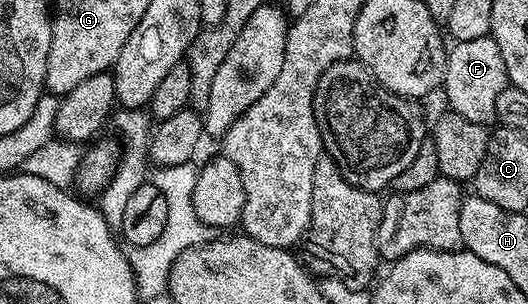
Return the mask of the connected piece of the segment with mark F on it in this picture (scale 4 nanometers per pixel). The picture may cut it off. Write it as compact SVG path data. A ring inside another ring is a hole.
M489 35L478 37L475 41L454 42L445 56L445 77L443 92L448 110L459 113L459 117L467 117L467 121L493 125L497 123L495 101L499 101L499 93L509 83L509 74L503 65L503 53L499 53L499 45Z

